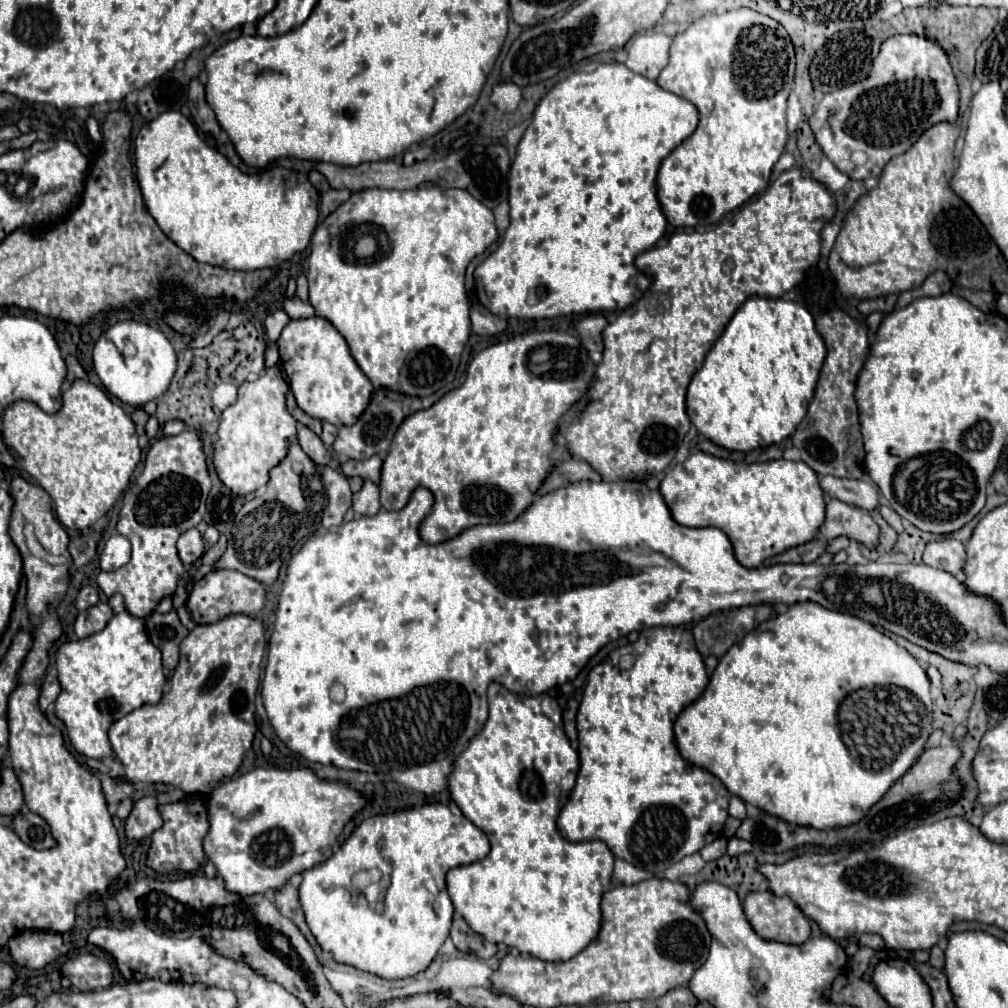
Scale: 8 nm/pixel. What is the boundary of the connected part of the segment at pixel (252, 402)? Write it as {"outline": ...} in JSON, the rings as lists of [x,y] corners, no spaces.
{"outline":[[[272,366],[258,380],[244,382],[238,390],[236,404],[228,406],[220,416],[214,468],[224,486],[238,496],[264,486],[270,470],[286,456],[288,446],[296,440],[296,420],[286,410],[286,392],[286,376],[278,366]]]}

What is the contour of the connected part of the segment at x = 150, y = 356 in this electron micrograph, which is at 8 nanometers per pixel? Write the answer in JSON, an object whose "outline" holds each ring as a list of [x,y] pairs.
{"outline":[[[124,320],[110,326],[94,346],[94,370],[104,388],[120,402],[130,406],[144,406],[150,400],[160,398],[176,372],[176,352],[170,340],[148,324],[136,320]]]}

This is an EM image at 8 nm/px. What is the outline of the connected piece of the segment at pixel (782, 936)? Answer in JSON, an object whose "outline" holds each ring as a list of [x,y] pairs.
{"outline":[[[772,892],[748,894],[744,900],[744,914],[764,940],[802,944],[810,936],[806,916],[788,896],[774,896]]]}

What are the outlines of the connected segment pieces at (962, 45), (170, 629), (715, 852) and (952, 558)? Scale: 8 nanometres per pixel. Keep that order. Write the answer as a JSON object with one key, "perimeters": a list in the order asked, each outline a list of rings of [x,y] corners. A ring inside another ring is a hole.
{"perimeters":[[[[936,6],[936,8],[924,8],[922,12],[924,18],[924,28],[926,28],[926,36],[934,42],[938,42],[944,52],[948,54],[950,60],[954,60],[954,74],[956,80],[960,84],[960,90],[966,94],[962,96],[964,106],[968,106],[968,92],[972,86],[972,78],[974,78],[974,54],[976,48],[992,34],[996,22],[998,22],[998,10],[996,8],[986,8],[986,6],[978,6],[978,8],[968,8],[968,6]]],[[[176,610],[168,614],[152,612],[146,618],[146,630],[152,644],[162,652],[162,664],[168,670],[174,670],[178,664],[180,642],[188,636],[188,628],[178,620]]],[[[718,837],[716,840],[706,845],[700,851],[700,855],[702,856],[704,861],[709,862],[716,860],[726,854],[727,841],[728,840],[725,837]]],[[[950,536],[928,542],[924,548],[924,554],[922,554],[924,564],[944,570],[944,572],[950,572],[954,576],[958,576],[962,572],[964,558],[966,558],[964,544]]]]}

